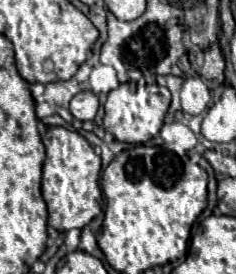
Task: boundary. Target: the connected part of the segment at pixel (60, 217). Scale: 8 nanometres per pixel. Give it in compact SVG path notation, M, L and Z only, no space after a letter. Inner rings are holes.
M49 127L43 135L47 159L43 165L43 199L49 211L49 225L57 231L83 229L91 219L101 213L103 195L99 187L101 157L95 155L93 147L75 131L63 127Z

